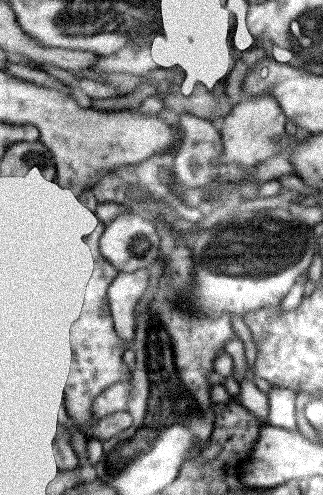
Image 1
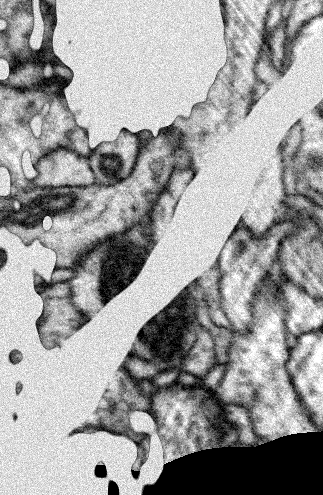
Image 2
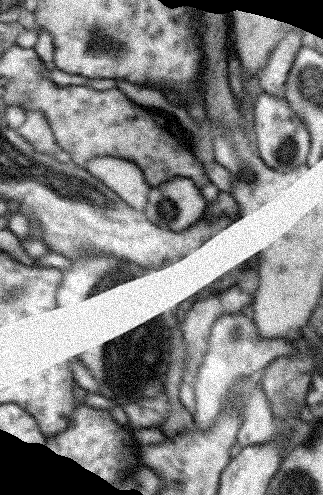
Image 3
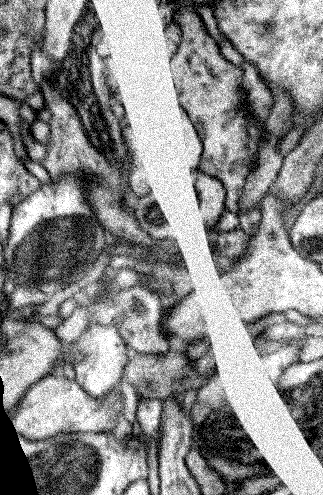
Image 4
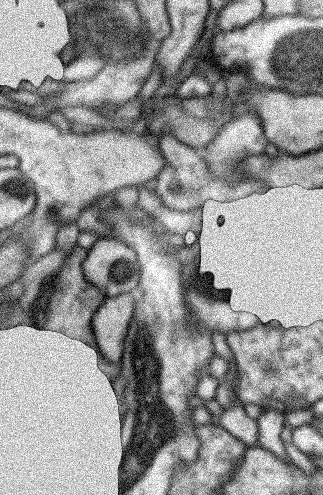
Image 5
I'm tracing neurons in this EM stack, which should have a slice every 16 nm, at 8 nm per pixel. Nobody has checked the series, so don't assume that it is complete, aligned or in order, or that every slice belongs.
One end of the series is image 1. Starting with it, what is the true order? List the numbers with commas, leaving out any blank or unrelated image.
1, 4, 5, 3, 2

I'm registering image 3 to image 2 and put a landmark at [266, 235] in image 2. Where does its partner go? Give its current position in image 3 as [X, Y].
[267, 343]

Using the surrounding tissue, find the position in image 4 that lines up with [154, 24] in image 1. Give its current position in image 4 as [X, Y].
[214, 430]

